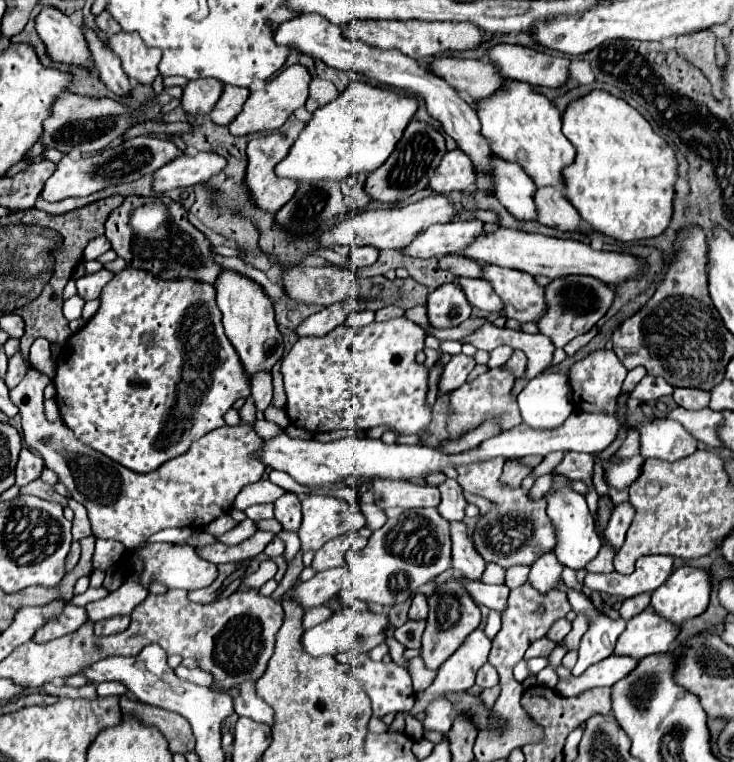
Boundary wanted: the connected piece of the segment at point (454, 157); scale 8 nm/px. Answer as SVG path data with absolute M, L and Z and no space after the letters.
M453 149L445 153L437 173L431 177L429 187L437 193L451 193L451 191L463 191L469 185L475 183L475 169L461 149Z

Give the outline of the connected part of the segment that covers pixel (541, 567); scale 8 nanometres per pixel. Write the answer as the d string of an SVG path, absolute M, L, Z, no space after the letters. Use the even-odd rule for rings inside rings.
M543 553L533 565L531 565L531 585L535 585L535 589L541 589L541 593L545 593L547 589L555 589L557 581L561 579L561 563L557 561L555 553Z

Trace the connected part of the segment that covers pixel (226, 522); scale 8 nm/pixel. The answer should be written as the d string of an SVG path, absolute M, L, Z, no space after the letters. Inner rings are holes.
M227 515L227 517L219 517L219 521L213 521L209 527L205 527L205 531L207 533L211 533L211 535L223 535L223 533L227 533L229 529L233 529L237 523Z

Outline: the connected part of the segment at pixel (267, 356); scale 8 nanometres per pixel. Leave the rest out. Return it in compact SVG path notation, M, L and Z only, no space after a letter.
M223 269L215 281L215 289L217 289L217 305L223 313L225 335L237 349L237 353L247 369L247 375L251 377L257 371L271 371L271 367L283 355L283 339L281 339L281 333L277 331L273 303L265 295L263 287L257 281L245 277L237 271Z

